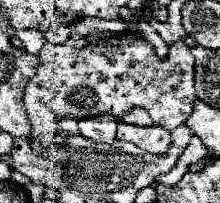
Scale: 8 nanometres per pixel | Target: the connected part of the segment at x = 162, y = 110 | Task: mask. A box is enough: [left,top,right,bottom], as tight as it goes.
[24,33,196,149]

